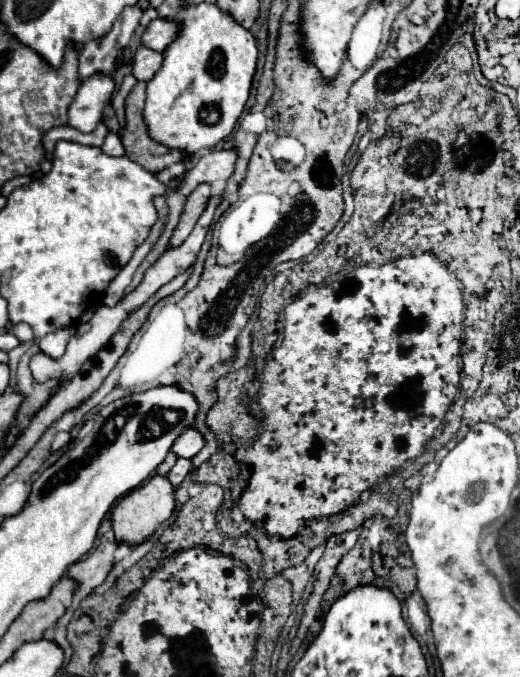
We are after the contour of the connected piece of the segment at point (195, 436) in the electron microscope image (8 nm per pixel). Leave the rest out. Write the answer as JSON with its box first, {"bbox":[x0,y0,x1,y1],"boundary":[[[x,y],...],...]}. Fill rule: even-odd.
{"bbox":[171,428,205,458],"boundary":[[[187,428],[187,432],[183,432],[183,436],[179,436],[179,440],[175,440],[171,450],[179,458],[193,458],[203,446],[205,446],[203,434],[199,430],[195,430],[195,428]]]}

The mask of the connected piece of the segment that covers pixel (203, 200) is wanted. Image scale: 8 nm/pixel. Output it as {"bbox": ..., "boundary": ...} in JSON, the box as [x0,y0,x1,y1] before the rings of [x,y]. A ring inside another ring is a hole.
{"bbox":[169,184,211,246],"boundary":[[[199,184],[193,194],[187,198],[187,204],[185,204],[185,210],[181,214],[181,220],[177,224],[177,230],[175,234],[171,236],[171,242],[169,246],[179,246],[193,230],[195,222],[199,220],[199,216],[203,214],[207,202],[209,202],[209,196],[211,196],[211,186],[209,184]]]}

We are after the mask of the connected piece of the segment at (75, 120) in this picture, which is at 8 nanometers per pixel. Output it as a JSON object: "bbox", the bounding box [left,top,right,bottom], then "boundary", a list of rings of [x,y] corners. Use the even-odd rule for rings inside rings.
{"bbox":[69,72,115,132],"boundary":[[[95,72],[91,78],[87,78],[75,100],[69,106],[69,126],[77,128],[81,132],[91,132],[95,130],[97,122],[101,120],[101,112],[105,102],[109,100],[109,92],[115,90],[115,80],[113,72]]]}

